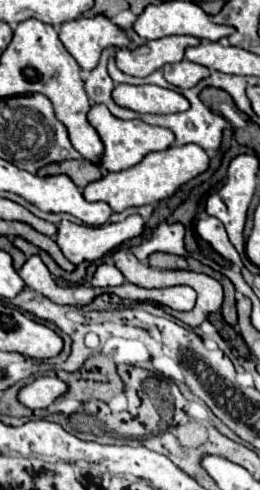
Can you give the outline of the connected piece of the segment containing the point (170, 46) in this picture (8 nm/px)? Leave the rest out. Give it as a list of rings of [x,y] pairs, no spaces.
[[[165,36],[159,40],[149,40],[137,50],[121,48],[115,54],[117,68],[131,76],[149,76],[151,72],[163,68],[169,62],[181,62],[185,48],[199,46],[201,40],[195,36]]]

